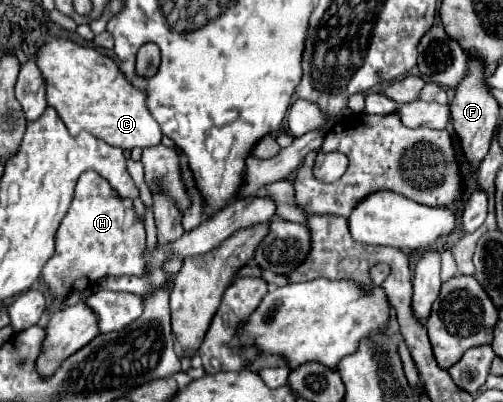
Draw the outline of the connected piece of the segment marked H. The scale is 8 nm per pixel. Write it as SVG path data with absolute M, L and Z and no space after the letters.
M93 170L77 180L73 202L57 230L55 244L57 250L41 274L53 298L65 300L71 292L91 288L103 276L141 276L145 272L143 220L135 216L131 200L119 198L109 182Z

